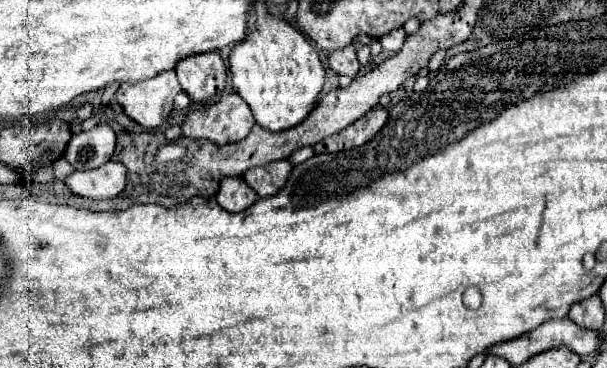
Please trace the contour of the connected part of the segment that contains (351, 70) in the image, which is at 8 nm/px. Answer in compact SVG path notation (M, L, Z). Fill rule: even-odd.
M348 46L344 50L336 50L328 56L328 62L330 62L330 68L340 74L340 76L348 76L350 80L356 80L358 78L358 72L360 72L360 62L356 58L356 50L354 46Z

